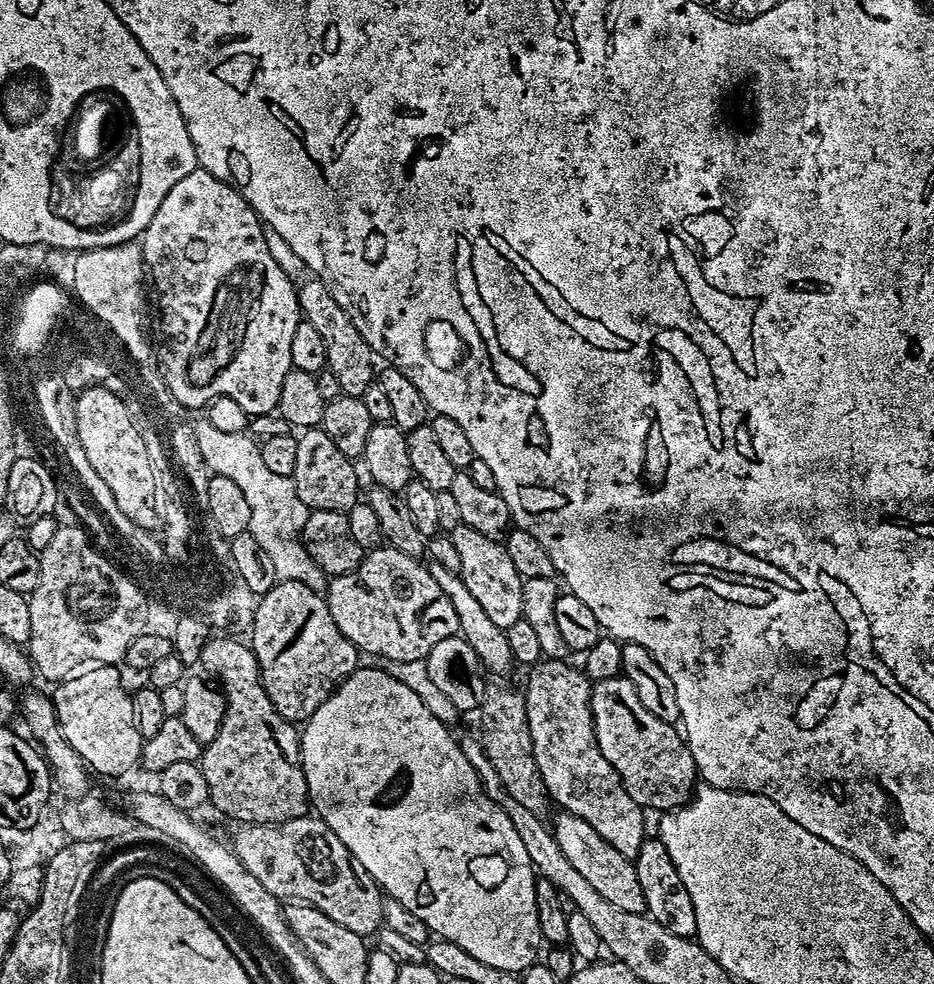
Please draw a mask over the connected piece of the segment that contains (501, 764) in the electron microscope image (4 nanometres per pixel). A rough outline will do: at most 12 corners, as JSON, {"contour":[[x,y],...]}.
{"contour":[[484,689],[484,753],[506,794],[543,813],[523,695]]}

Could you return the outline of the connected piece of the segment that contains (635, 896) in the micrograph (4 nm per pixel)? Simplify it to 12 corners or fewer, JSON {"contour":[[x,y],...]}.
{"contour":[[590,822],[550,824],[574,870],[618,910],[644,912],[635,863]]}

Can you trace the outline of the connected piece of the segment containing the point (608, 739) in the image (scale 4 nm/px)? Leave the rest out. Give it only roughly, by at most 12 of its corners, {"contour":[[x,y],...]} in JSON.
{"contour":[[607,634],[579,657],[598,750],[660,814],[698,784],[683,735],[654,718]]}

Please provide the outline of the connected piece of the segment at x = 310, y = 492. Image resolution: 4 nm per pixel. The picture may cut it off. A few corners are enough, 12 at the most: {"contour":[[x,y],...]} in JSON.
{"contour":[[323,428],[296,436],[294,490],[313,512],[347,514],[357,465]]}

